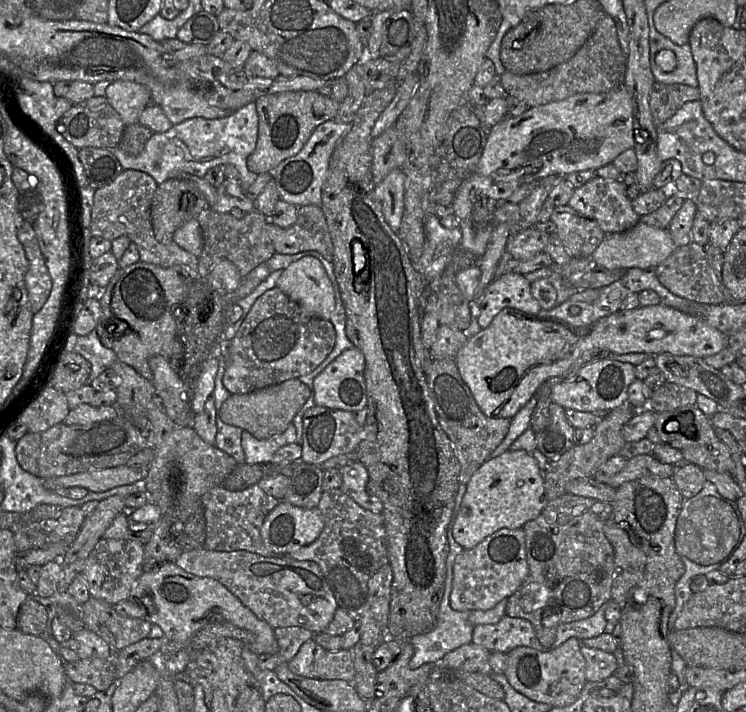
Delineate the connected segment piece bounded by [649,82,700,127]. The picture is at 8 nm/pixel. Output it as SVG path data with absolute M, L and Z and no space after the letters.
M655 82L649 101L655 127L671 118L683 104L690 101L700 101L700 91L697 87Z

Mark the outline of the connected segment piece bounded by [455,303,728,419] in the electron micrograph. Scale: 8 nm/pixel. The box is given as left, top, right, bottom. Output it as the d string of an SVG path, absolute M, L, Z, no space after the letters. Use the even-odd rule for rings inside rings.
M664 304L639 306L618 311L598 320L590 328L568 330L555 322L541 322L537 315L518 309L504 308L486 328L467 339L455 356L459 373L469 387L478 407L488 417L512 419L551 377L559 377L585 352L608 350L615 354L644 353L648 356L672 354L706 358L728 346L728 337L708 325L702 318L683 313Z

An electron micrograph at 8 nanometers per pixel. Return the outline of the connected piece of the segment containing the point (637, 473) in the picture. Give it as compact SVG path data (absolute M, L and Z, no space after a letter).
M651 454L638 455L627 460L626 466L608 479L607 485L614 489L621 485L648 475L673 477L676 467L660 462Z

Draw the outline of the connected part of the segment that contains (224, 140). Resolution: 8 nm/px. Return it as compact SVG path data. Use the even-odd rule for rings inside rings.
M250 102L240 109L221 118L187 119L163 133L153 133L142 152L131 156L120 147L109 149L124 170L139 170L150 175L159 185L170 178L184 173L204 177L206 172L220 165L232 164L240 174L240 183L246 191L255 181L257 174L247 168L247 157L254 151L258 137L258 114L256 104Z

